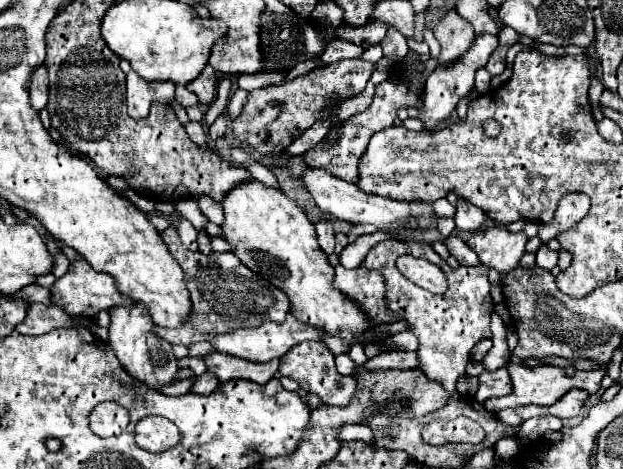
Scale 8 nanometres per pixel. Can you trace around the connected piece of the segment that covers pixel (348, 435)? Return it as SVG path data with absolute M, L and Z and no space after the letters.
M341 425L337 437L341 437L343 441L345 439L361 439L365 443L373 441L373 433L371 433L371 429L367 429L367 425L345 425L345 427Z

